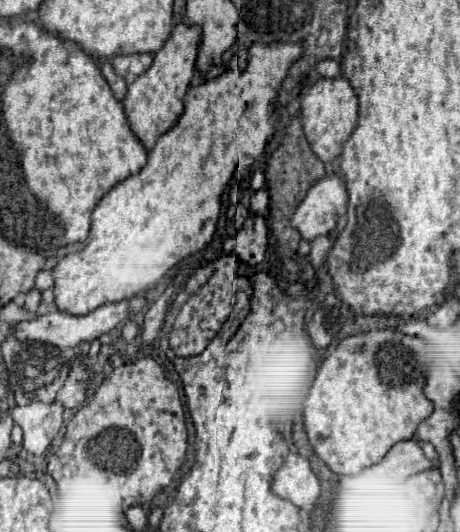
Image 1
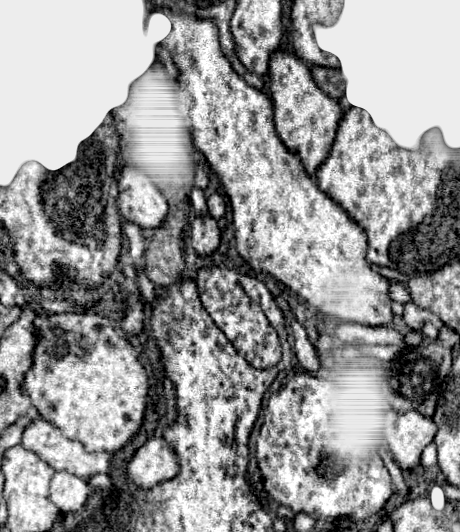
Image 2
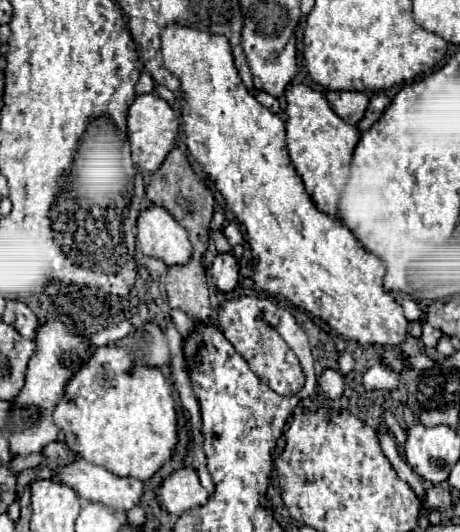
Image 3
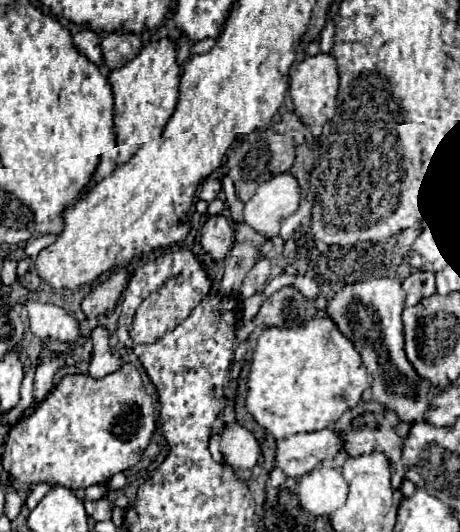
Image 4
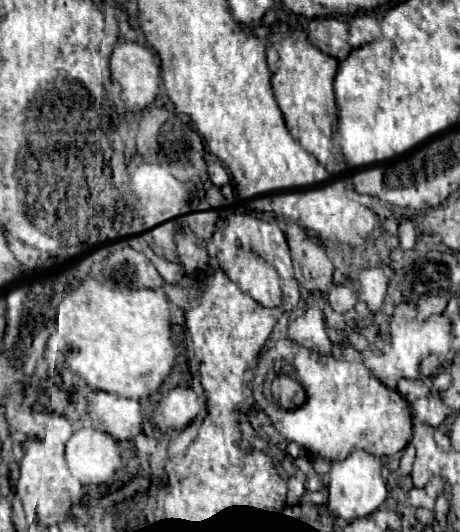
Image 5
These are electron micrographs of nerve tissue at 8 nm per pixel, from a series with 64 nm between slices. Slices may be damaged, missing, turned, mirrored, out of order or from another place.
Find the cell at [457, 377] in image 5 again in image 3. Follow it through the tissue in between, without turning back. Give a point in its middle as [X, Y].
[456, 479]

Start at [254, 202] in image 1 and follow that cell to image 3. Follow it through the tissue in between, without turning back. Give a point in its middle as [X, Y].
[219, 239]

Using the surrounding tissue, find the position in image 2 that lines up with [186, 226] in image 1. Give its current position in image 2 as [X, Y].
[270, 237]

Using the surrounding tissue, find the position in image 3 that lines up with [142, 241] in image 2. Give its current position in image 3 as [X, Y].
[162, 269]

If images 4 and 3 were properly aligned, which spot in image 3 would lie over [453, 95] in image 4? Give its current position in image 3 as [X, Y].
[14, 129]

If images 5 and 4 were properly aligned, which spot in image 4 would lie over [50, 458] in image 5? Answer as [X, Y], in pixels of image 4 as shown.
[362, 499]

